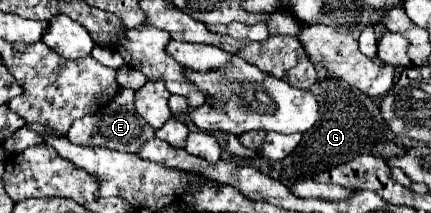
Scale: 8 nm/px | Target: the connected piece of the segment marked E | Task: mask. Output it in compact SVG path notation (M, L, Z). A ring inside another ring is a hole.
M121 88L115 96L115 100L111 100L111 106L107 110L101 112L93 112L83 116L81 120L75 120L75 124L71 124L67 138L73 144L85 144L85 146L105 146L111 150L119 150L119 152L137 152L139 146L155 136L155 130L135 112L133 106L133 90L125 90Z

